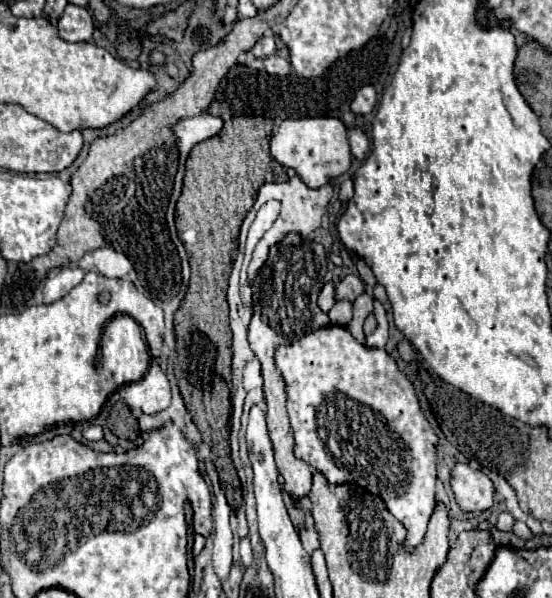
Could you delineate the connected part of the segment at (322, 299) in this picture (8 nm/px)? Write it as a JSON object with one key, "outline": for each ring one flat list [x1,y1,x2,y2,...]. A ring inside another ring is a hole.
{"outline":[[326,282,323,290,319,294,319,308,321,310,329,310,331,303,335,301,335,288,332,282]]}

